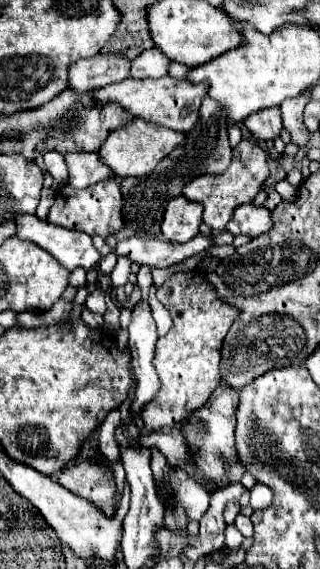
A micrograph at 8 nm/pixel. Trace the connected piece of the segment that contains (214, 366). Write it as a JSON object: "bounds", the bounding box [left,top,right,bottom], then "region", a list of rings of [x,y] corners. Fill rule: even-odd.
{"bounds":[141,269,237,435],"region":[[[199,269],[187,273],[175,273],[169,281],[157,289],[157,299],[171,311],[173,327],[171,331],[157,341],[155,349],[155,369],[161,375],[161,391],[147,403],[141,411],[145,423],[145,435],[159,431],[163,427],[173,427],[183,421],[189,413],[197,411],[221,383],[221,343],[237,319],[237,307],[217,299],[213,285],[207,281],[207,275]]]}

